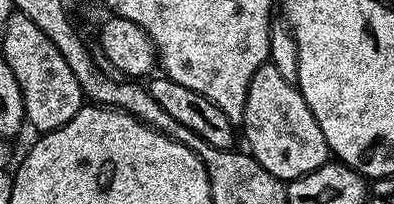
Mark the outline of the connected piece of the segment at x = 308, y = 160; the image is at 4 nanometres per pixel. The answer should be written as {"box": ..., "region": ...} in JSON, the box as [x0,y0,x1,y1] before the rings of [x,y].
{"box":[241,61,329,183],"region":[[[270,61],[262,64],[252,76],[241,128],[245,133],[250,156],[266,167],[271,175],[286,183],[328,162],[329,145],[300,89],[287,83]]]}

